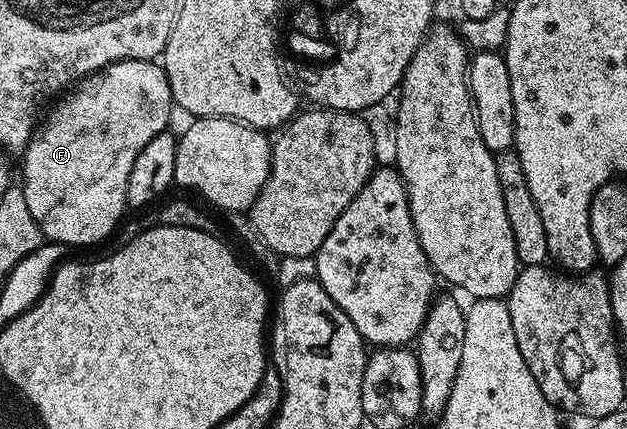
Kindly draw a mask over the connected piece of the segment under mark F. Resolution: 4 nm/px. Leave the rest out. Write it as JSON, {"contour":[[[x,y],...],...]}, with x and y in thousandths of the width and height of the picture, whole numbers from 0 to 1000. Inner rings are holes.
{"contour":[[[247,140],[183,142],[155,170],[142,170],[128,182],[120,191],[118,205],[104,214],[96,231],[78,259],[77,275],[72,282],[69,275],[67,289],[53,308],[51,324],[35,359],[35,438],[41,478],[78,564],[96,564],[104,576],[153,571],[183,538],[191,503],[201,490],[207,389],[214,389],[220,352],[226,352],[226,343],[233,343],[233,333],[239,333],[246,315],[270,298],[268,270],[278,256],[271,193],[260,149]]]}

